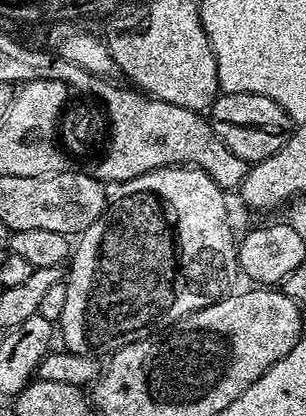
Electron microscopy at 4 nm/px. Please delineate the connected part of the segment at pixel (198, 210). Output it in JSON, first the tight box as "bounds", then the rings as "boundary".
{"bounds":[58,165,238,355],"boundary":[[[169,165],[167,169],[155,169],[129,181],[119,182],[113,189],[116,190],[107,194],[102,215],[98,215],[98,219],[94,219],[94,223],[90,223],[90,227],[79,234],[67,266],[68,273],[66,269],[66,303],[58,322],[58,333],[59,336],[60,333],[64,336],[63,348],[69,353],[100,355],[100,352],[104,352],[108,355],[124,345],[132,345],[149,332],[151,325],[171,327],[186,315],[202,307],[210,307],[210,303],[215,301],[221,301],[233,292],[235,285],[232,284],[236,281],[236,273],[238,277],[238,241],[230,220],[230,201],[224,198],[227,197],[225,190],[220,189],[218,183],[214,183],[214,179],[210,179],[204,169],[190,165]]]}

